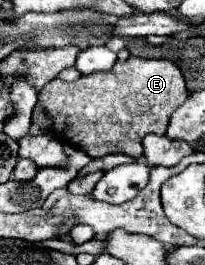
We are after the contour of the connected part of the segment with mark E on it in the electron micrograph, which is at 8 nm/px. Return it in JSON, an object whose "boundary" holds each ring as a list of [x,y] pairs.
{"boundary":[[[129,57],[127,61],[117,61],[109,71],[97,71],[93,75],[83,75],[73,83],[53,79],[47,83],[39,95],[39,105],[53,119],[53,135],[61,143],[77,143],[91,157],[105,157],[111,153],[125,153],[131,157],[143,157],[143,137],[149,133],[165,135],[171,113],[183,105],[189,97],[183,73],[177,65],[163,59],[141,59]]]}

